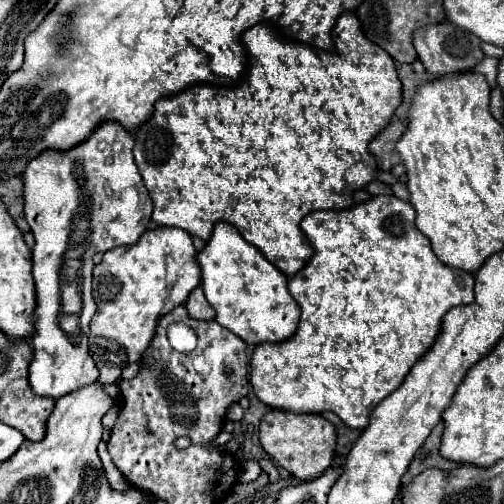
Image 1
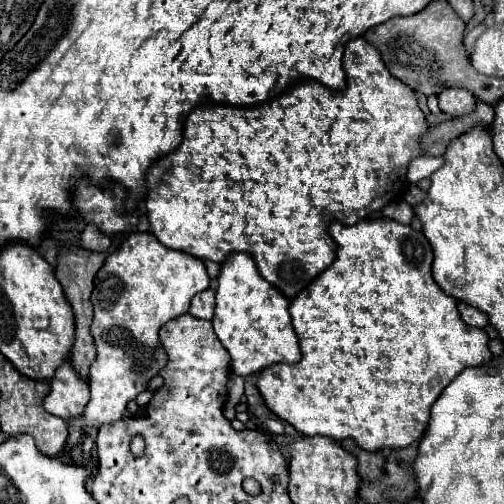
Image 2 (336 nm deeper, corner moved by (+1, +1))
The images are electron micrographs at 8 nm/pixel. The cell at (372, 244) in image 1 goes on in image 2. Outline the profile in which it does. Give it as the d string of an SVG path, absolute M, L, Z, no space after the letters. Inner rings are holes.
M364 220L354 226L344 226L340 222L332 222L328 228L330 236L338 244L336 250L336 260L306 288L302 294L298 294L292 304L290 304L290 316L294 330L300 338L300 350L302 350L302 360L298 364L272 364L266 370L260 372L258 376L258 390L266 402L266 406L280 416L282 420L290 422L300 434L304 436L328 436L332 440L344 440L352 438L360 448L368 452L384 450L384 448L406 448L412 442L420 440L422 434L428 428L428 418L430 418L430 406L434 400L440 396L440 392L448 386L448 382L466 366L484 366L490 362L492 354L488 350L488 336L480 328L470 328L462 322L458 316L458 302L446 296L438 284L432 278L432 246L426 240L422 232L412 230L410 226L404 226L394 220Z

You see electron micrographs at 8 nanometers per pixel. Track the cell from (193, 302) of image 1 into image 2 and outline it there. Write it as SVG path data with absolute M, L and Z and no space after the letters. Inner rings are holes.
M210 286L210 288L206 288L204 292L196 294L196 296L192 298L190 314L196 316L196 318L202 318L202 320L212 320L212 316L214 316L214 306L216 306L214 296L216 296L214 286Z

